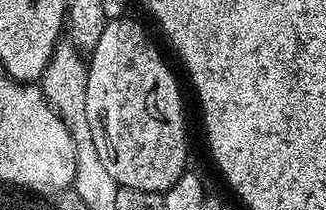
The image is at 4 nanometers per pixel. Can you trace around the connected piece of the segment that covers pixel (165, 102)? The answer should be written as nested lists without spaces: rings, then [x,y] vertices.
[[[131,16],[108,21],[101,40],[89,52],[85,109],[97,153],[106,171],[120,186],[165,191],[188,169],[187,122],[183,119],[183,94],[173,71],[159,55],[151,38]]]

